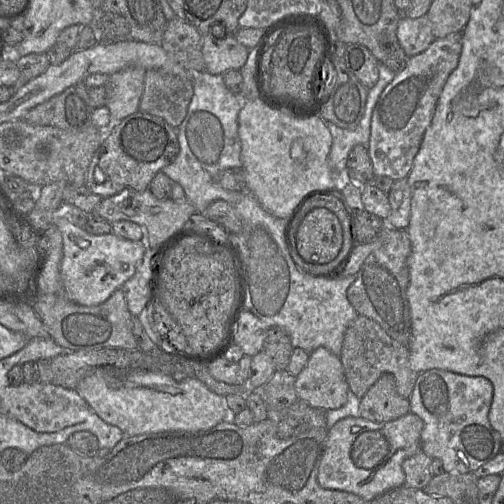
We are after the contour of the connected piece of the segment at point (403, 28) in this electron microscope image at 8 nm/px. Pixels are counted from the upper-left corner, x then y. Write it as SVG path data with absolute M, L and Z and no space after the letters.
M426 15L415 19L402 17L397 28L397 38L409 57L425 51L435 40Z

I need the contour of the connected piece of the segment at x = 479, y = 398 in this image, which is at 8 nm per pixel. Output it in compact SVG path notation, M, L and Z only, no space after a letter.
M431 369L419 373L409 398L410 412L423 421L420 435L421 450L430 458L438 458L449 474L466 474L476 471L501 452L502 439L488 419L493 385L483 376L468 376L442 369Z

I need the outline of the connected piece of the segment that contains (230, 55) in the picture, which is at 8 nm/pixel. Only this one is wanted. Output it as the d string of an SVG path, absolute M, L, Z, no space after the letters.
M215 32L203 35L202 54L205 71L224 75L229 70L240 70L247 62L250 49L240 44L234 35Z

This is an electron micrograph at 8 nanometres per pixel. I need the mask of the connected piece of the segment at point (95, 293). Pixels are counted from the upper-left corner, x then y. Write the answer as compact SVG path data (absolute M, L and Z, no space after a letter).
M63 203L53 213L53 224L62 234L63 256L60 276L67 298L82 306L94 306L130 279L146 249L145 240L131 241L113 233L92 235L70 222L64 214Z

